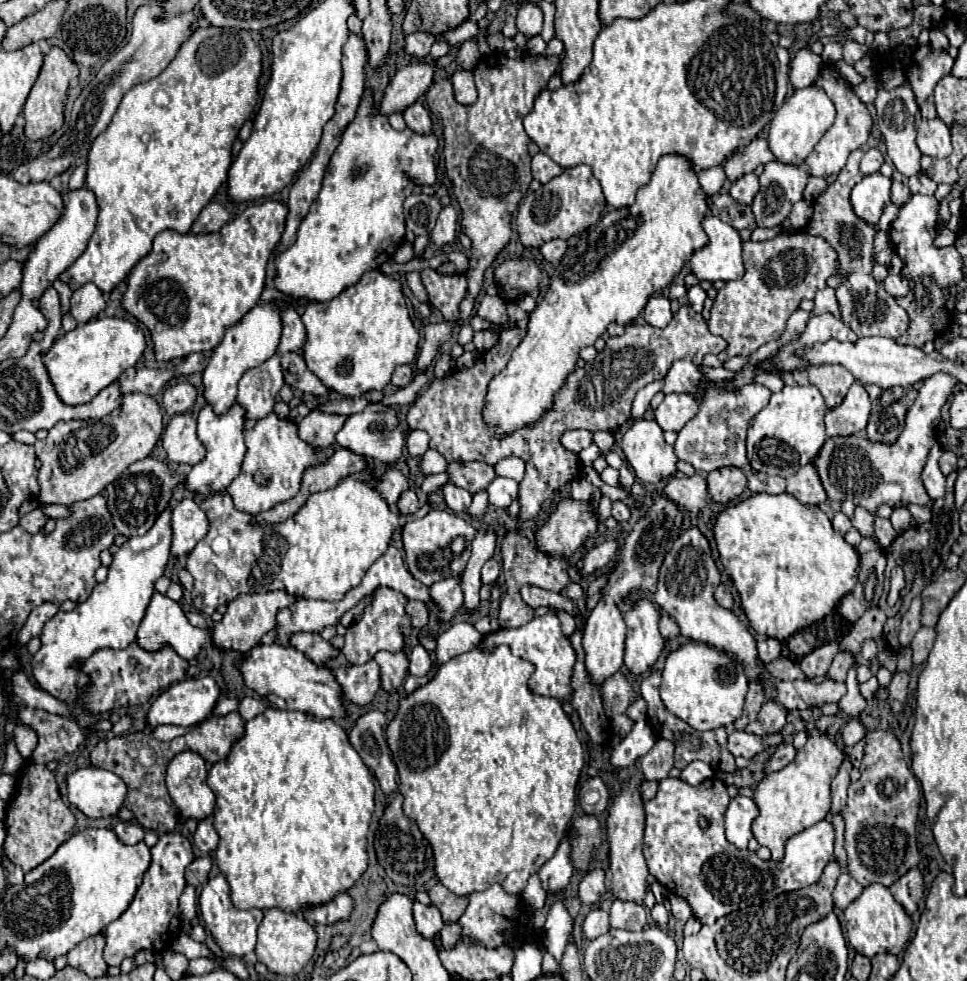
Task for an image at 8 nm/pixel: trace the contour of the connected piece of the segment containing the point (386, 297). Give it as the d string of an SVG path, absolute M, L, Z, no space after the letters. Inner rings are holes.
M379 269L367 271L363 279L345 289L341 295L327 303L309 303L301 315L301 321L307 329L307 343L303 347L303 357L307 361L307 367L335 393L341 393L345 397L359 397L367 391L381 391L389 381L391 373L399 365L407 365L415 361L417 355L417 343L419 343L419 331L415 329L405 295L403 285L399 279L385 275Z

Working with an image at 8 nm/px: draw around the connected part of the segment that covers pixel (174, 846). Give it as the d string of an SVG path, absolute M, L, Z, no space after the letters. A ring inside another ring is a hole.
M165 833L159 837L157 845L151 847L151 865L143 877L141 887L135 893L135 899L127 907L127 911L115 919L105 929L105 961L113 965L121 965L125 957L135 957L141 949L163 951L179 937L179 895L185 889L185 869L193 863L195 855L191 843L181 833Z

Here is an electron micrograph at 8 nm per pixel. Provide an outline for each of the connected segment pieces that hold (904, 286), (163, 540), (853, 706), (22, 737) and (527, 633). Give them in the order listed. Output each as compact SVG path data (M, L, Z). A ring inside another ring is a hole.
M889 273L887 279L883 281L883 287L885 287L885 291L887 291L889 295L893 295L893 297L903 297L903 295L909 293L909 283L907 283L907 279L905 279L903 275L893 275L893 273Z
M165 509L155 525L143 537L131 537L125 541L119 551L113 555L109 567L109 577L105 583L97 585L85 603L79 603L73 611L59 611L49 623L45 623L41 633L41 649L33 655L33 675L49 695L75 703L79 693L77 687L83 687L89 679L71 667L77 659L87 659L95 651L111 647L125 649L137 637L137 627L145 615L147 603L153 595L153 583L163 575L169 545L171 545L171 509Z
M855 665L849 669L845 685L847 685L847 695L839 701L839 707L849 717L855 717L855 715L859 715L865 709L865 699L859 695L859 683L855 679Z
M17 725L13 735L15 735L15 743L17 743L17 749L19 749L21 757L29 759L29 755L33 753L33 749L37 745L37 733L29 725Z
M547 613L543 617L535 617L529 623L513 629L499 629L493 633L487 633L477 649L481 651L493 651L493 647L499 645L509 645L513 655L533 663L535 671L529 677L527 685L533 695L543 695L543 697L553 697L559 701L567 701L573 697L573 687L571 687L571 677L573 677L573 665L575 665L575 649L571 647L569 639L561 631L561 623L557 615Z

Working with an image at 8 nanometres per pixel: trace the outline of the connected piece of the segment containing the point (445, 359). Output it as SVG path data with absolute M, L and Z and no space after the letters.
M441 353L439 359L435 361L435 377L441 379L451 371L451 355L449 353Z

